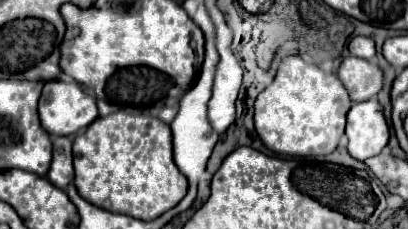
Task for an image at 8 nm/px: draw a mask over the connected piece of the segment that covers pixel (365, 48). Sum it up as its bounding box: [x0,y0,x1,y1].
[348,37,376,61]

